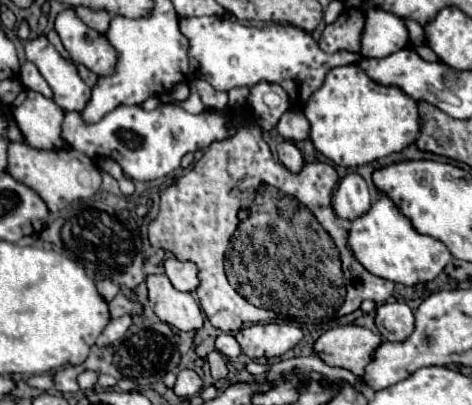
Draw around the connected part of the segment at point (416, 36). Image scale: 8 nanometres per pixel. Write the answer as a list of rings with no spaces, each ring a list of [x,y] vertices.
[[[405,20],[405,24],[407,24],[407,30],[409,30],[409,38],[411,38],[411,42],[413,42],[415,46],[419,46],[419,44],[425,40],[423,26],[419,26],[419,24],[413,22],[413,20]]]

